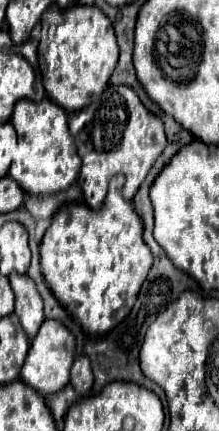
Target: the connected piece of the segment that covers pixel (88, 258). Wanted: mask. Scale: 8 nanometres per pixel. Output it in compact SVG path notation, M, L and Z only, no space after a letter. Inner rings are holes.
M115 175L99 211L83 203L63 205L41 241L45 281L59 303L89 335L109 333L131 311L139 287L151 269L151 251L143 241L143 223L123 199L123 175Z

